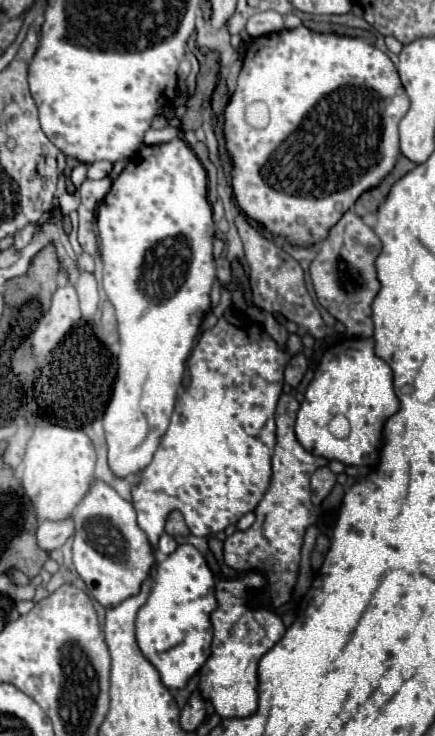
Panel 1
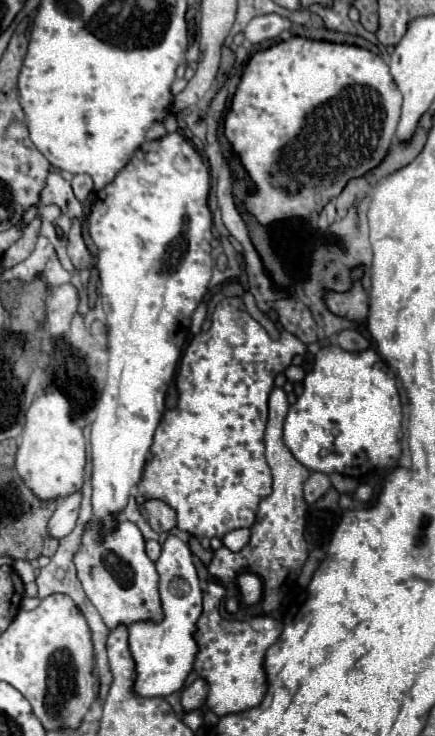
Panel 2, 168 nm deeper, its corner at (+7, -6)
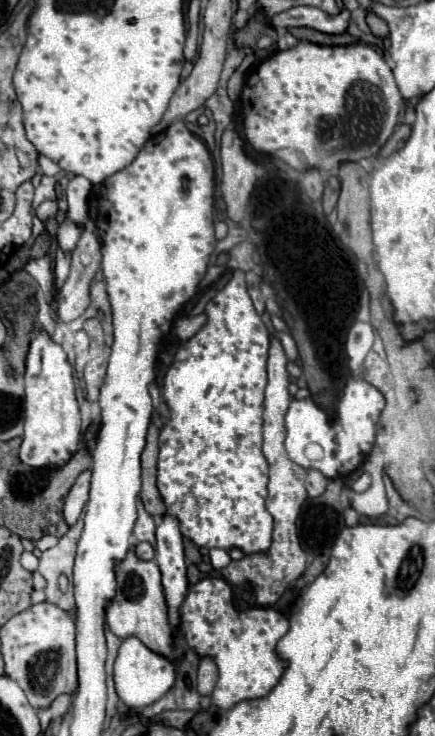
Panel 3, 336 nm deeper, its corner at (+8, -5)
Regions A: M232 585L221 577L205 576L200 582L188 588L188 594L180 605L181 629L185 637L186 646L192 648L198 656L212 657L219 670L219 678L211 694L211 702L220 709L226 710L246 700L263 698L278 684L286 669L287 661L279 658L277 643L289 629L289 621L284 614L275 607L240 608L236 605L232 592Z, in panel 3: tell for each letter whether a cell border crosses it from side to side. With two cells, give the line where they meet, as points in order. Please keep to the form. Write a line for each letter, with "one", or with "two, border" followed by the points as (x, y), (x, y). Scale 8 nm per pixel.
A: one

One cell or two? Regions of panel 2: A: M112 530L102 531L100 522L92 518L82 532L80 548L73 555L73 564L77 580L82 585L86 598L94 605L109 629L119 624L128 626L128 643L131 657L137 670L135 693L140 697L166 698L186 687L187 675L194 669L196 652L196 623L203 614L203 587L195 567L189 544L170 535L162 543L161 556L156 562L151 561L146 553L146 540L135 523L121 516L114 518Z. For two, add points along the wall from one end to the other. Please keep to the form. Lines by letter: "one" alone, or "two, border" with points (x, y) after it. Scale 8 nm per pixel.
A: two, border (156, 562), (157, 592), (162, 617), (158, 620), (137, 620), (128, 626)

